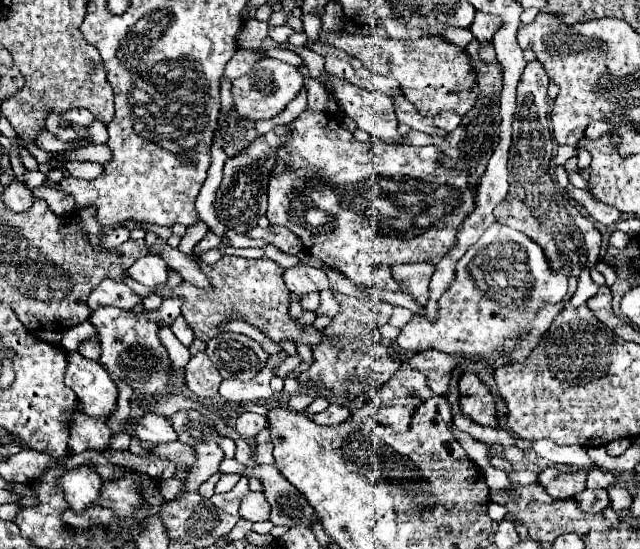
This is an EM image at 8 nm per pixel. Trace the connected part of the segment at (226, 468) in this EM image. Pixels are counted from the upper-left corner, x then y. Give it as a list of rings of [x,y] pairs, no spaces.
[[[223,459],[221,473],[239,473],[255,477],[263,483],[265,487],[265,497],[271,503],[271,519],[275,525],[287,525],[293,527],[295,523],[305,523],[311,525],[315,511],[307,503],[307,499],[279,473],[275,465],[257,465],[255,467],[245,467],[237,463],[235,459]]]

